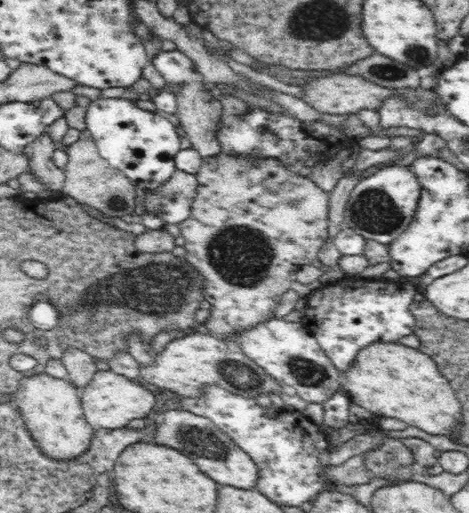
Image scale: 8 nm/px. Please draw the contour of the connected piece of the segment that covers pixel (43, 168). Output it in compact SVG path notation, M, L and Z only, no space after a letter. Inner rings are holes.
M41 133L32 143L23 148L23 153L29 157L29 171L45 185L45 190L61 191L64 185L64 170L53 163L55 142L51 135Z

